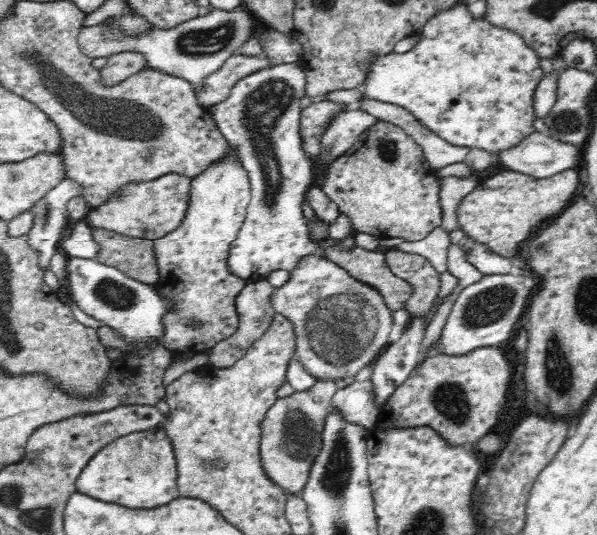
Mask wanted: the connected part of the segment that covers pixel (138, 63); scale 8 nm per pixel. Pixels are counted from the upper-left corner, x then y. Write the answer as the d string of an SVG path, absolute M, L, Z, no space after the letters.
M121 52L115 54L111 58L107 58L107 64L101 68L101 76L103 76L103 84L105 86L113 86L119 84L131 76L135 76L141 70L147 70L149 64L145 60L145 56L141 52Z

